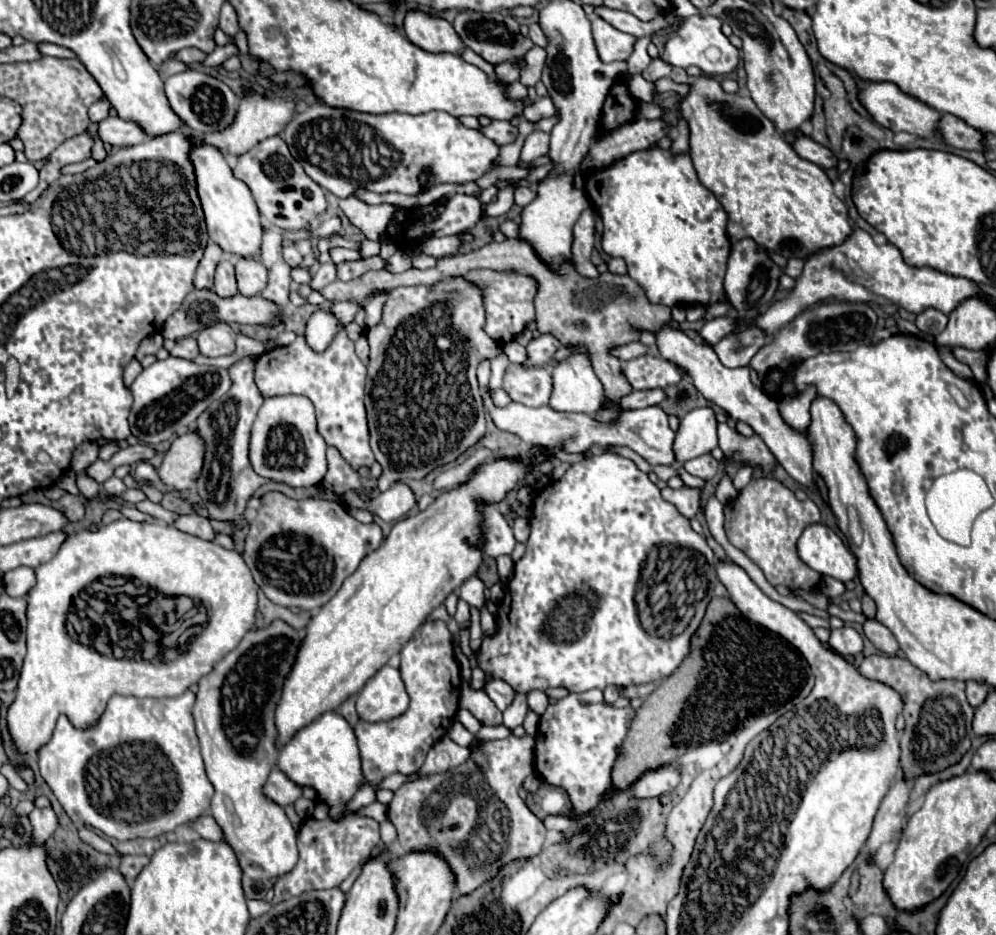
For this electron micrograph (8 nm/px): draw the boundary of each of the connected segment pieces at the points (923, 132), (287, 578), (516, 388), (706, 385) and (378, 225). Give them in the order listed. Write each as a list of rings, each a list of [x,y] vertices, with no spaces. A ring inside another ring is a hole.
[[[859,81],[857,83],[857,97],[859,97],[861,105],[869,111],[873,121],[879,123],[881,127],[891,129],[893,133],[907,131],[913,135],[927,137],[927,129],[931,129],[931,125],[935,125],[935,117],[939,117],[939,113],[933,107],[903,93],[895,83],[889,83],[889,81]]]
[[[269,491],[261,497],[261,507],[257,509],[255,519],[249,525],[245,539],[243,559],[251,569],[253,581],[257,587],[277,605],[289,609],[317,611],[323,607],[343,585],[345,577],[355,573],[359,561],[369,553],[379,549],[383,541],[381,529],[377,525],[363,525],[349,515],[345,503],[329,499],[291,499],[279,491]]]
[[[509,365],[505,371],[503,389],[517,403],[527,407],[543,407],[551,397],[551,373],[547,369],[523,369],[521,365]]]
[[[663,325],[659,331],[655,331],[655,343],[663,359],[677,363],[691,379],[693,385],[697,387],[699,393],[713,405],[719,405],[725,409],[735,421],[743,421],[755,429],[755,433],[763,439],[763,443],[769,447],[769,451],[775,455],[777,463],[801,485],[805,485],[809,491],[817,491],[817,485],[813,481],[813,445],[811,441],[793,431],[779,415],[777,401],[767,395],[761,387],[755,387],[749,379],[749,369],[747,367],[735,367],[729,369],[725,367],[715,351],[711,347],[705,347],[701,343],[691,341],[681,329],[675,329],[671,325]]]
[[[357,197],[339,199],[341,211],[351,219],[353,225],[357,225],[369,239],[383,241],[387,235],[387,223],[393,219],[393,213],[397,211],[395,205],[381,203],[381,205],[367,205]],[[391,215],[391,217],[389,217]]]

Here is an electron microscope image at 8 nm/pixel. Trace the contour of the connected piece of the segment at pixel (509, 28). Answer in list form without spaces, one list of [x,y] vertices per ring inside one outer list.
[[[461,11],[453,21],[455,31],[463,37],[463,43],[479,53],[485,61],[495,65],[495,77],[501,85],[511,85],[519,79],[519,69],[515,67],[517,57],[525,57],[525,53],[533,47],[527,35],[521,35],[519,23],[509,13],[477,13],[477,11]]]

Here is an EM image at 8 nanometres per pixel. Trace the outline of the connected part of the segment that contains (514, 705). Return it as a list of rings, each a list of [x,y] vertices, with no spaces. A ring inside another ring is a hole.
[[[515,693],[511,705],[503,711],[503,725],[507,729],[515,729],[517,725],[523,723],[525,715],[527,715],[527,695]]]

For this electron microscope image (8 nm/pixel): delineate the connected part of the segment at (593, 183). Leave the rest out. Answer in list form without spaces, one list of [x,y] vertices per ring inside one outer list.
[[[649,147],[635,151],[611,165],[593,169],[585,177],[585,193],[599,213],[605,231],[601,247],[609,257],[621,257],[627,263],[629,277],[633,277],[645,291],[651,303],[675,307],[675,305],[703,305],[705,321],[725,315],[731,303],[723,289],[723,277],[729,257],[729,237],[727,237],[727,213],[715,195],[705,189],[693,169],[689,153],[673,155],[669,149]]]

